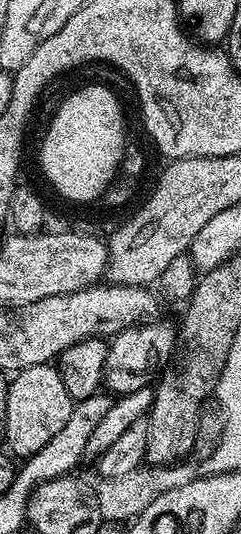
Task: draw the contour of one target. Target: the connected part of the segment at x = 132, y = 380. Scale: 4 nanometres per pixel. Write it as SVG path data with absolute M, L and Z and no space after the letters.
M154 319L143 325L124 329L109 341L104 388L110 394L120 395L148 389L165 372L177 351L178 330L169 321Z

